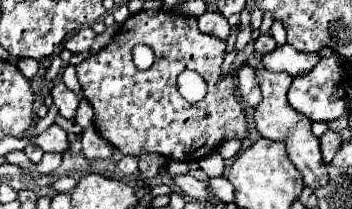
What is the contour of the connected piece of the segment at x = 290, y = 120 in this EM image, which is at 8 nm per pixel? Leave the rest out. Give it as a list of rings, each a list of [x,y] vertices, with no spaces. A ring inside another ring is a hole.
[[[266,69],[256,71],[256,77],[258,77],[258,83],[260,83],[260,89],[262,89],[262,103],[254,111],[256,129],[266,139],[286,143],[286,149],[288,149],[292,163],[298,167],[298,171],[304,177],[304,185],[310,187],[312,191],[316,191],[320,185],[328,183],[328,173],[324,171],[320,141],[318,141],[318,137],[314,137],[314,133],[310,129],[310,125],[312,125],[310,119],[306,119],[304,115],[294,111],[290,107],[288,99],[286,99],[288,87],[292,85],[292,77],[288,77],[288,73],[272,73],[272,71],[266,71]]]

